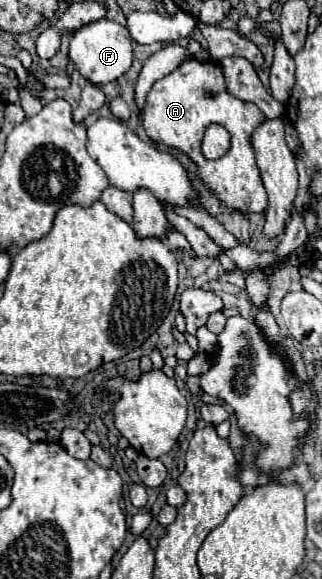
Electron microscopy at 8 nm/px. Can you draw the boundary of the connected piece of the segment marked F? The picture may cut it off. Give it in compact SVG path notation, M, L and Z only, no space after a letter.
M100 19L80 27L70 41L70 59L76 63L76 69L94 85L110 83L124 75L132 65L132 39L124 25L112 19Z

